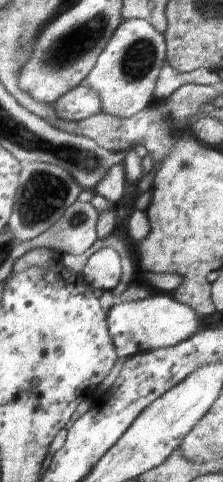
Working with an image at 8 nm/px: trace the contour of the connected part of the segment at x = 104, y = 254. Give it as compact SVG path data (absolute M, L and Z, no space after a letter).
M104 247L90 256L83 268L83 275L94 288L112 291L122 278L122 265L118 252L112 247Z

